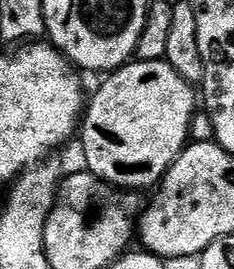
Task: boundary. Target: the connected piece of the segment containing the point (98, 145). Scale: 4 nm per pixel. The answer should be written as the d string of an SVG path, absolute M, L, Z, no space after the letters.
M163 60L159 62L138 62L131 61L127 66L121 66L119 70L111 71L107 75L108 78L96 90L96 95L91 95L90 101L87 103L86 109L82 115L82 129L79 131L78 138L84 141L84 162L87 173L98 176L104 182L109 182L111 186L117 187L125 192L144 192L147 186L155 187L157 183L163 179L168 173L169 168L174 164L174 160L180 157L184 147L190 141L192 132L192 118L198 112L198 94L194 91L193 83L182 80L182 76L178 76L178 72L174 72L174 68L170 68L170 64Z

